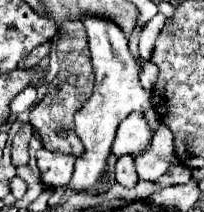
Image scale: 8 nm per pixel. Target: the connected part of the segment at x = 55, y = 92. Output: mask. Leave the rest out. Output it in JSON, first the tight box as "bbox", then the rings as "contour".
{"bbox":[30,20,94,156],"contour":[[[66,20],[60,24],[56,56],[60,62],[58,76],[46,84],[46,88],[52,88],[52,90],[30,110],[30,124],[40,134],[40,140],[46,150],[70,152],[74,156],[80,156],[82,142],[78,140],[78,136],[74,136],[74,112],[90,98],[90,92],[94,86],[94,72],[92,72],[90,54],[88,54],[88,36],[80,20]]]}

